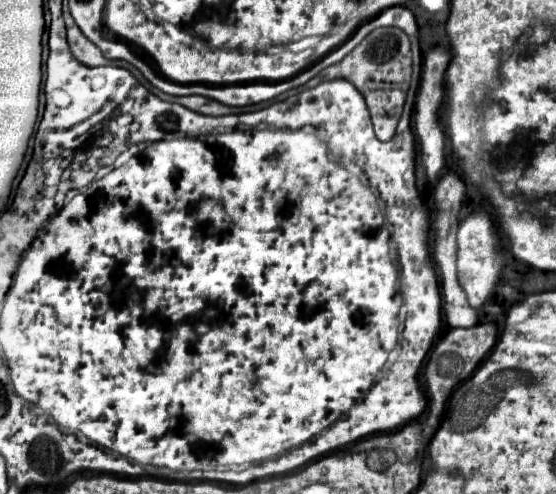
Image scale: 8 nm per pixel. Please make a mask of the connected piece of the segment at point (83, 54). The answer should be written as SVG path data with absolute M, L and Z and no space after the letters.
M75 44L75 46L71 48L71 52L73 52L79 60L83 60L85 66L105 66L105 64L111 62L109 58L101 56L101 50L99 50L95 44Z

